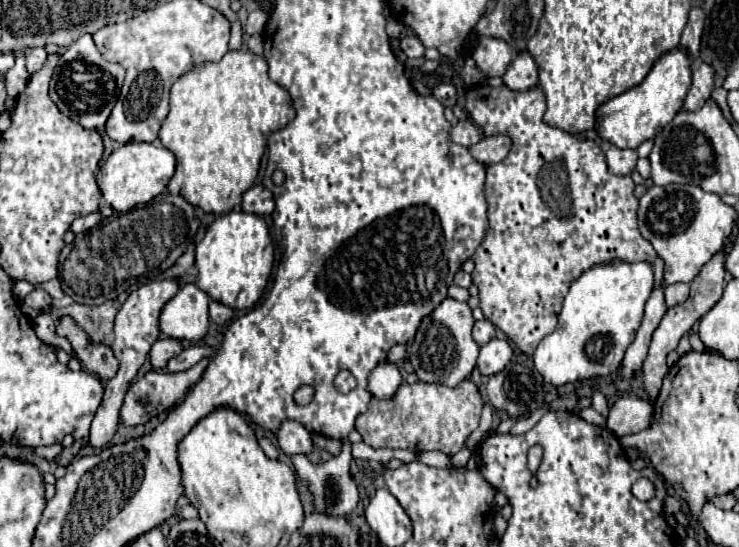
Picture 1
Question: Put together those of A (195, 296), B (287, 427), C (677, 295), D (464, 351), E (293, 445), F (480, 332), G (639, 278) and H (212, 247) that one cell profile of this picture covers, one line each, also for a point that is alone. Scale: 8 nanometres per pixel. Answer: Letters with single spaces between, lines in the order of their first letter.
A
B E
C
D
F
G
H

